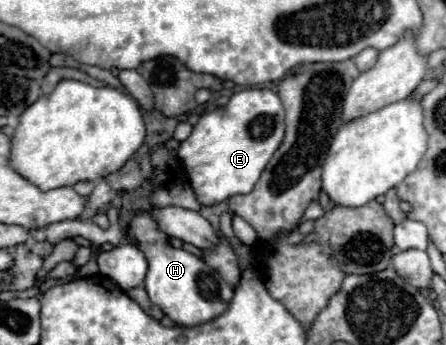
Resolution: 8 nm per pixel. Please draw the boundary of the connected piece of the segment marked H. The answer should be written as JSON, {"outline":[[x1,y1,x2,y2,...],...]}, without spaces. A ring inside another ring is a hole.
{"outline":[[139,212,129,222,129,234,139,240,139,248,145,252,149,260,149,272,145,278,145,288,149,292,149,298,153,304,157,304,175,324,179,326,199,326,207,320,213,320,221,316,227,310,227,304,231,302,235,288,231,284,225,284,223,276,213,270,213,282,211,282,211,268,195,254,189,254,187,250,173,248,165,240,165,234,157,230,155,220,149,212]]}

